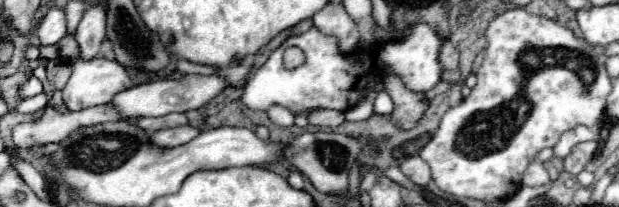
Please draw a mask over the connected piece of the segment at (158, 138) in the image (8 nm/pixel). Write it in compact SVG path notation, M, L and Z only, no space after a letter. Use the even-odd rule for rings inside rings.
M180 126L180 128L166 128L158 130L150 136L150 144L162 146L162 148L174 148L190 142L194 136L198 136L200 130L194 126Z

